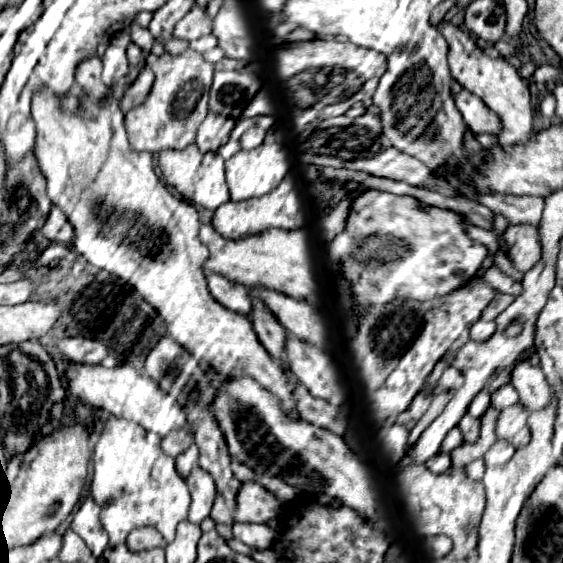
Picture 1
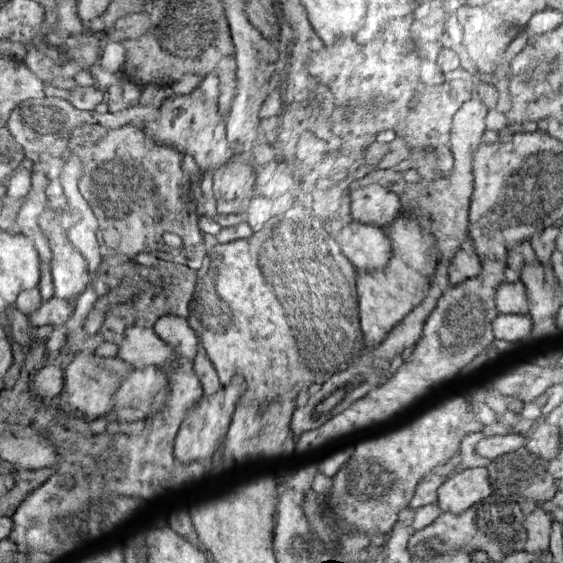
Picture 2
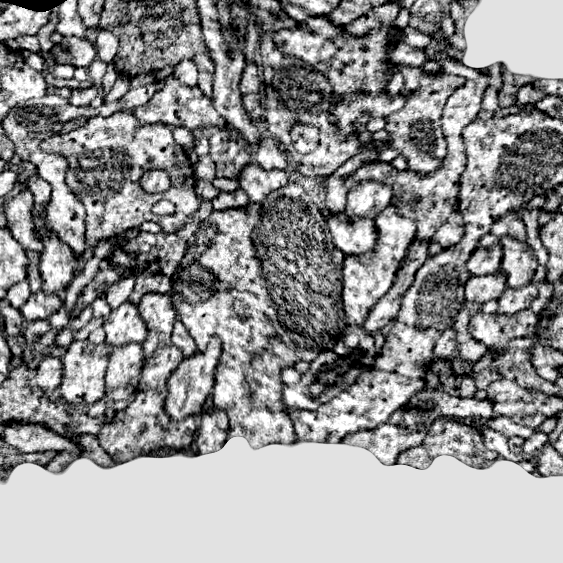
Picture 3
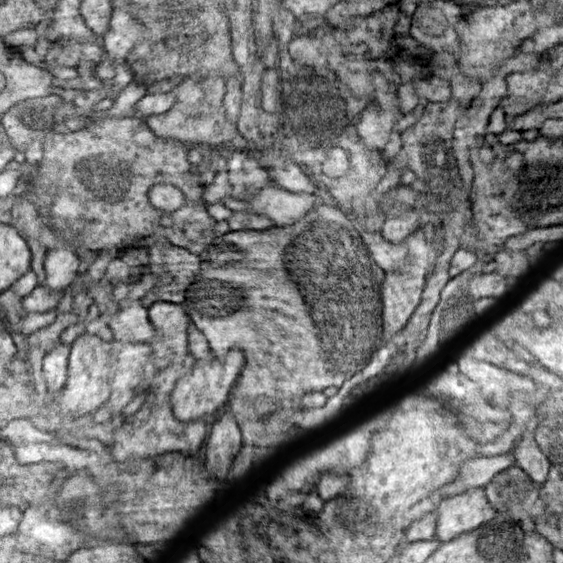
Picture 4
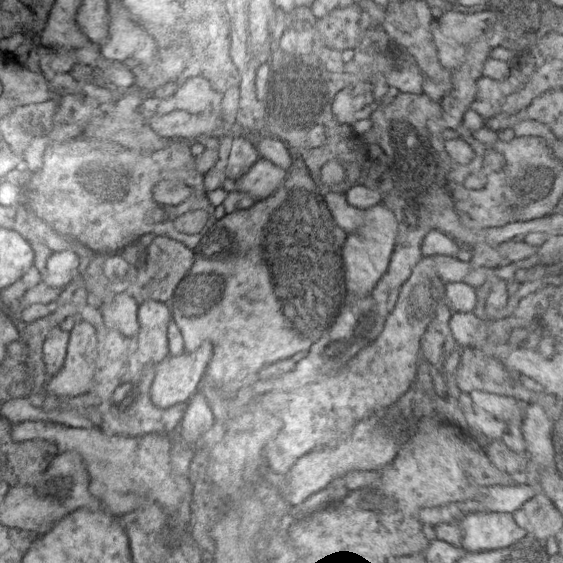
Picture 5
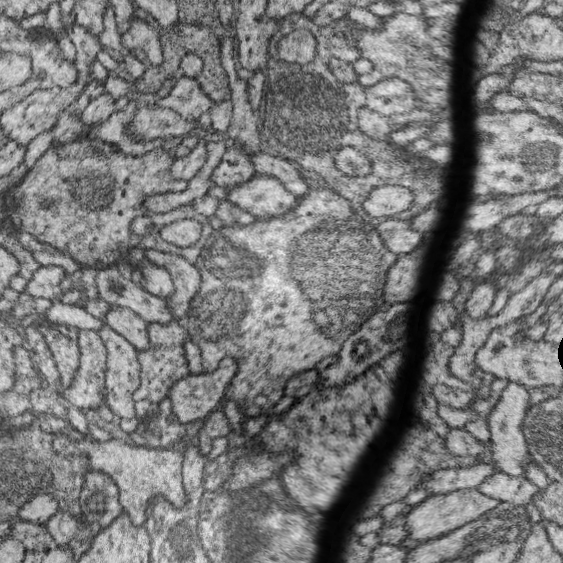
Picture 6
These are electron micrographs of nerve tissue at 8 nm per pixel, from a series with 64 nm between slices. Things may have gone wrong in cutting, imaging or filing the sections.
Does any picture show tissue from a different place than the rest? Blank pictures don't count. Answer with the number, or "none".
1

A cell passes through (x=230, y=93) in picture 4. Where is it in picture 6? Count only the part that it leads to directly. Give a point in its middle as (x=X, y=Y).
(x=222, y=113)

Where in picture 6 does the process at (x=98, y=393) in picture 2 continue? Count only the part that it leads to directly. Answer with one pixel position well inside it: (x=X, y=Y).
(x=91, y=387)

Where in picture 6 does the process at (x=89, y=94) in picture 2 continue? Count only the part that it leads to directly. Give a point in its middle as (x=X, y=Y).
(x=100, y=109)

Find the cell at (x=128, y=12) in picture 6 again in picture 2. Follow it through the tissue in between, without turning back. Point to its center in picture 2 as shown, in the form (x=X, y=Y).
(x=93, y=0)

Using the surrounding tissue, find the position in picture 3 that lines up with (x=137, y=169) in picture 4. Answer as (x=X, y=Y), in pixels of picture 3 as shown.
(x=127, y=160)

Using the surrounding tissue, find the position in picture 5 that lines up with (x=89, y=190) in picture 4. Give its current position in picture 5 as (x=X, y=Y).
(x=91, y=194)

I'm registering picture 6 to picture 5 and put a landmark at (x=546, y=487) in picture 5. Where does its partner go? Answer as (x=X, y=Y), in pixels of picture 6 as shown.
(x=516, y=463)

